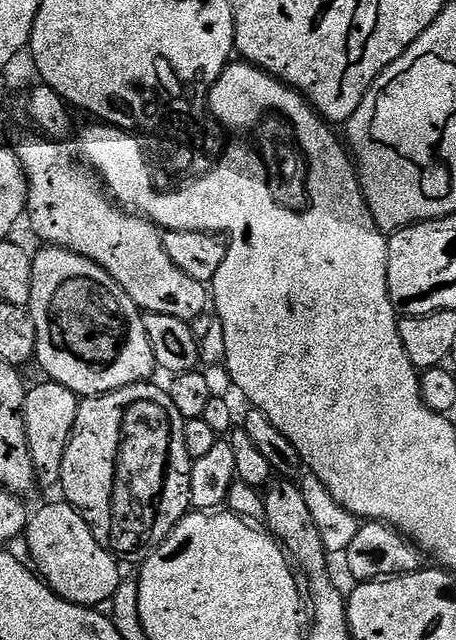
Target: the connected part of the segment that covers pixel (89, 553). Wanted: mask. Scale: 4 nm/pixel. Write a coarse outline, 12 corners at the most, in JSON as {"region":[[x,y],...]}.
{"region":[[75,507],[27,520],[34,570],[65,601],[110,604],[120,560]]}

